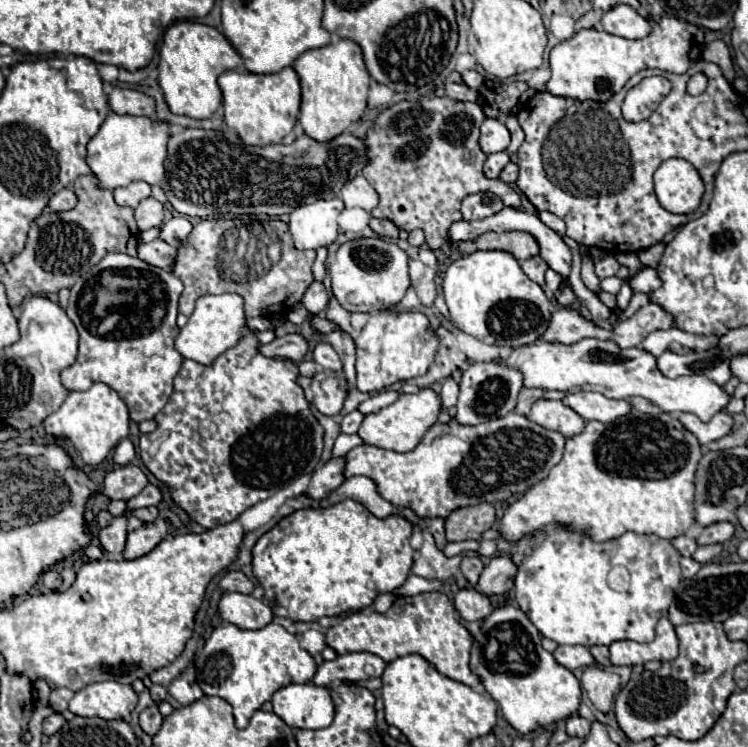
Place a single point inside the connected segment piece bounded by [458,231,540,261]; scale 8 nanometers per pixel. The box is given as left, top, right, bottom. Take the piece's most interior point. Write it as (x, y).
(521, 245)

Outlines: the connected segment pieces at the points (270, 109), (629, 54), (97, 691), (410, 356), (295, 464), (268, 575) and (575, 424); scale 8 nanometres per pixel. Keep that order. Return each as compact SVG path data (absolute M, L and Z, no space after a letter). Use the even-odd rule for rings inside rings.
M292 67L274 75L226 71L218 77L218 85L222 89L224 123L238 133L244 145L264 147L282 143L282 139L294 129L300 107L300 81Z
M662 17L654 23L654 29L648 37L638 41L628 41L606 31L582 29L574 37L558 43L550 51L550 69L552 77L546 83L546 89L552 95L572 97L572 99L594 99L608 101L612 93L618 93L626 81L642 69L656 67L668 73L684 73L692 65L690 53L694 49L694 61L700 57L702 47L702 31L682 19Z
M116 681L92 683L74 693L70 699L70 711L80 717L100 719L128 719L138 703L138 695L130 685Z
M376 311L360 331L356 341L356 381L362 393L378 393L394 383L424 375L432 365L440 339L430 327L430 321L420 311L392 313Z
M254 333L244 335L212 365L200 365L190 359L182 363L182 369L174 377L174 393L154 417L156 431L140 435L140 459L168 487L172 501L204 529L230 523L248 507L286 489L306 473L306 461L308 473L318 465L324 447L324 429L312 415L298 377L298 367L292 361L264 357Z
M344 499L344 501L340 501L332 507L326 507L326 509L302 509L302 511L292 513L290 517L282 519L274 529L270 529L268 533L264 533L258 539L258 543L252 551L252 555L254 555L254 559L252 559L254 575L262 583L264 601L268 601L272 605L274 615L288 617L292 621L318 621L322 617L336 617L336 615L342 615L342 613L348 613L348 611L360 611L360 609L372 605L380 593L394 593L394 589L398 589L406 581L406 577L410 575L412 557L414 557L414 549L410 547L410 535L412 535L412 523L408 519L404 519L402 515L388 515L386 519L378 519L362 503L358 503L354 499Z
M538 399L532 405L528 419L542 425L544 429L560 431L564 437L578 435L586 425L586 421L576 411L566 407L562 401L550 401L550 399Z

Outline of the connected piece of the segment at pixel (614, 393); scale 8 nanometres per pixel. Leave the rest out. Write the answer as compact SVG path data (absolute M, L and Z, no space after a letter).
M582 339L572 345L536 341L532 345L514 349L510 359L500 363L520 369L524 375L524 387L560 389L568 393L598 391L610 399L630 399L634 395L640 395L650 399L666 413L688 411L700 417L702 421L712 419L716 411L724 411L728 401L732 399L732 395L728 395L722 385L704 379L704 375L686 375L678 379L668 379L658 371L654 355L646 353L640 347L620 349L614 341Z

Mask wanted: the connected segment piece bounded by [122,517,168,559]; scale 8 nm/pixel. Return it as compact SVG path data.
M158 517L154 523L144 523L140 529L128 533L122 557L138 559L146 555L148 551L152 551L166 535L168 535L168 523L164 519Z

